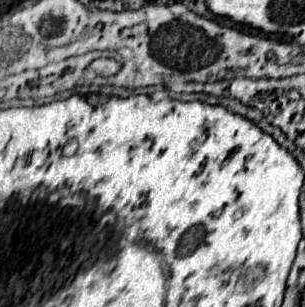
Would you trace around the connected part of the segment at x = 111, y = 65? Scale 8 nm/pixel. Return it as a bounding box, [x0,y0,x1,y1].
[90,58,122,76]

